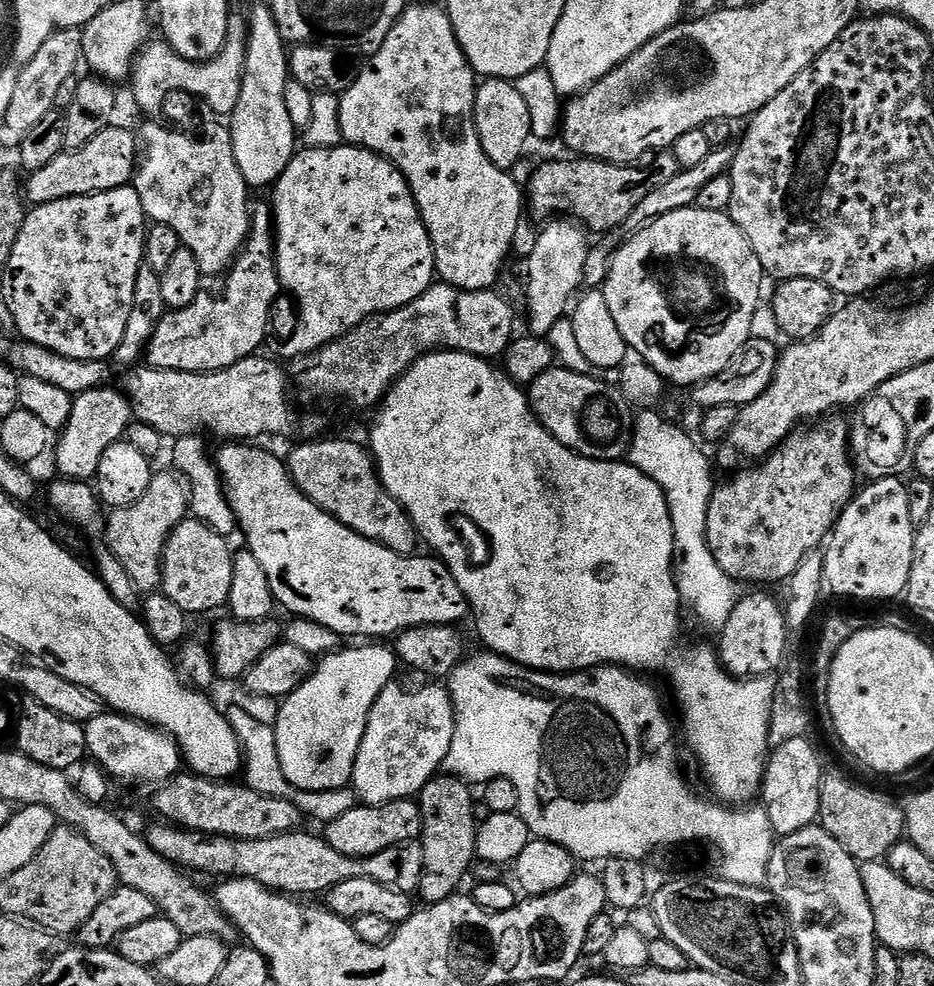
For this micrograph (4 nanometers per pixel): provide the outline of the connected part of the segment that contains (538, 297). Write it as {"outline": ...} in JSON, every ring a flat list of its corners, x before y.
{"outline":[[553,218,543,225,542,231,537,238,537,245,534,254,526,260,528,266,528,328,527,331,533,336,547,337,551,327,559,319,566,316,570,305,573,303,576,291,581,291,584,283,583,267,590,249,588,242,589,233,575,219,572,218]]}

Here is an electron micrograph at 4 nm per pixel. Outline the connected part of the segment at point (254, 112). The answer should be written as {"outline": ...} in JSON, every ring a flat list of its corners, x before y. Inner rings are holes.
{"outline":[[263,2,257,3,252,17,248,20,248,53,242,56,242,75,238,80,236,93,236,109,230,117,230,131,234,158,238,162,238,170,242,170,242,178,249,189,264,188,275,185,278,177,284,173,286,166,290,166,293,156,298,151,296,136,298,130,294,122,290,122,290,113,286,110,286,86,290,82,289,49,274,22,272,12]]}

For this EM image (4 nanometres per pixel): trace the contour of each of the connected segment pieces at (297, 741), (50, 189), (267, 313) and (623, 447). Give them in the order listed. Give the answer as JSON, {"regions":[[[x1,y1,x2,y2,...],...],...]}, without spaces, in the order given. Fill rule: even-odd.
{"regions":[[[368,642,365,648,332,652,313,667,298,690,283,697,274,725,282,774,296,788,329,792,352,783,366,724,378,694,397,679,398,661,391,647]],[[109,126,98,133,86,146,61,153,40,171,29,175,24,193,33,205,48,204,62,198,88,196,90,193,127,187,135,177,140,158,139,139,126,128]],[[271,203,251,205,248,240,232,261,232,267,223,280,224,289,220,296,211,296,208,290,204,290,198,298,194,298,194,302,190,302,190,306,165,311,162,322,148,343,146,360,151,367,216,372,261,351,260,343,268,336,268,323,272,320,276,295,282,292,276,269,276,234]],[[554,366,527,385,528,401,540,425,562,446,591,460,623,461,632,447,634,409,615,383,607,384,599,378]]]}

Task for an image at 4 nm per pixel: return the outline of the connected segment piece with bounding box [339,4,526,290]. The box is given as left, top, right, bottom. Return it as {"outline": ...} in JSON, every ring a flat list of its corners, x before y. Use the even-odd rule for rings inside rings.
{"outline":[[416,4,405,7,400,16,400,21,393,26,390,34,386,34,386,42,367,61,368,64,360,72,360,77,353,79,345,88,340,100,340,132,345,136,349,145,357,148,367,148,369,152,375,152,382,156,404,175,404,181,412,192,414,202,420,211,422,222,428,231,428,237,432,243,432,249,436,255,436,275,443,283,461,288,462,290,486,290,495,289,496,279,504,268,504,259,509,258,512,252,512,239,522,217,526,212,526,196,522,191,522,184,515,179,511,171,504,171,487,157,479,141,478,130,475,126,475,98,478,87,478,77,468,65,468,59,460,48,458,38,454,34,454,26,450,22,447,11,443,7,435,8,432,4]]}

